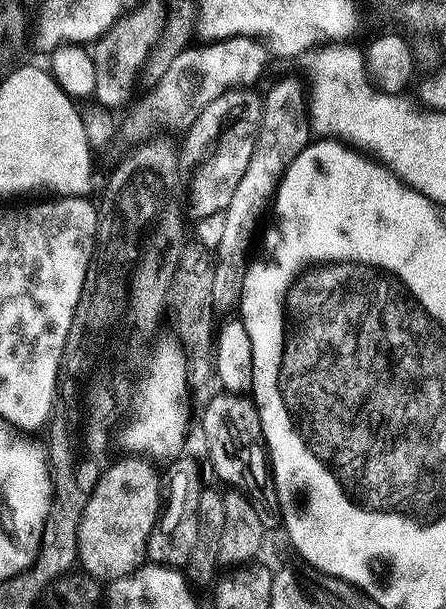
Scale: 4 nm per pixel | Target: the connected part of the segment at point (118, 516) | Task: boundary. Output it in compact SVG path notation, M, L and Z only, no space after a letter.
M123 455L120 461L112 460L108 464L107 468L104 470L102 475L100 475L99 482L97 482L95 490L89 495L88 503L85 505L84 513L80 517L79 530L77 531L76 543L78 545L78 564L83 569L82 572L89 577L96 577L100 583L110 583L121 579L122 577L127 577L134 569L138 569L140 565L147 561L147 544L149 543L149 535L153 531L156 521L159 520L159 515L161 512L161 502L165 497L165 485L161 480L161 473L154 469L152 462L148 458L142 455Z

